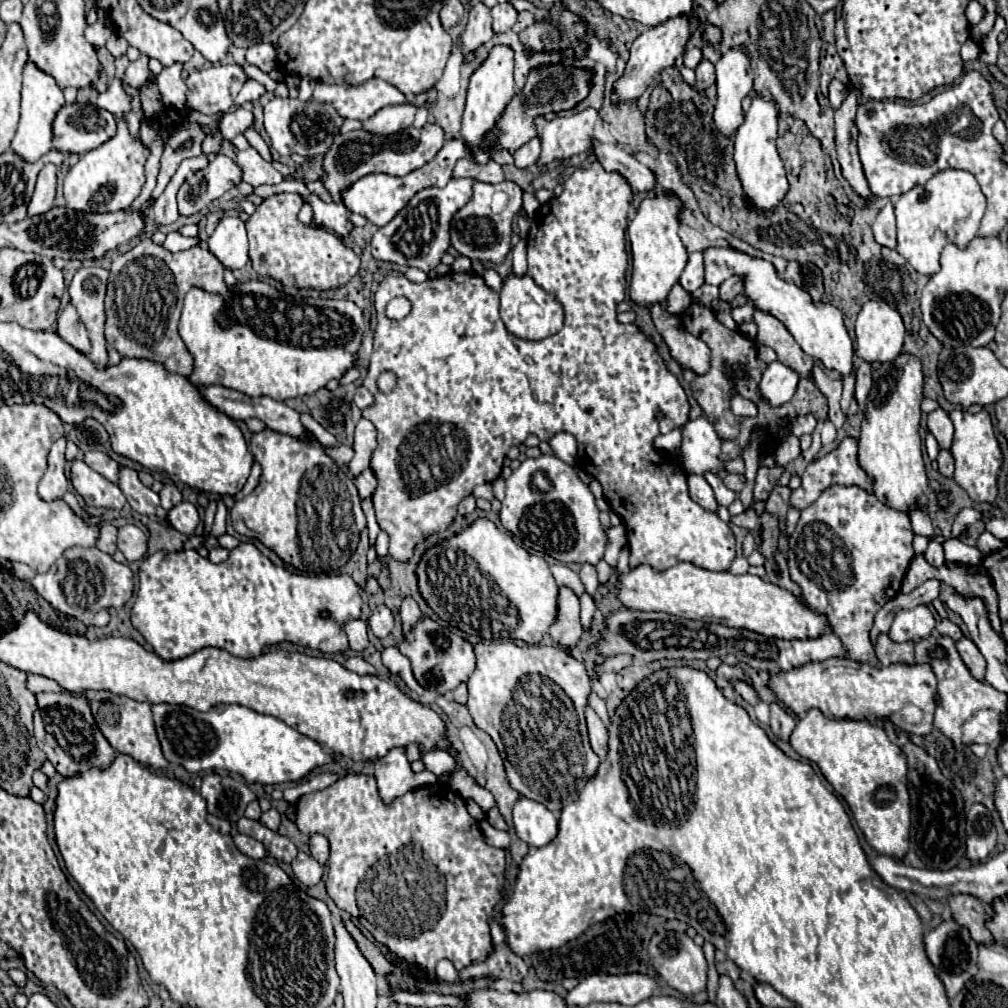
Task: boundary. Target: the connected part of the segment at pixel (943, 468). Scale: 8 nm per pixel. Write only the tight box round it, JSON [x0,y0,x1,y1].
[938,449,954,477]

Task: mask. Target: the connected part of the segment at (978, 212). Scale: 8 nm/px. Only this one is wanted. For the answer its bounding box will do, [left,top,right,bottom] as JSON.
[894,169,986,275]

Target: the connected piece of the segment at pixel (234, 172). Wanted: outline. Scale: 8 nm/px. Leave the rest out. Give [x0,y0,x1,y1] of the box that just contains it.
[178,155,242,215]

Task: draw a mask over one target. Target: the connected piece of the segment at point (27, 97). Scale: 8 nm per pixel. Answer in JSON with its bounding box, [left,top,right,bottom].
[10,61,64,163]

